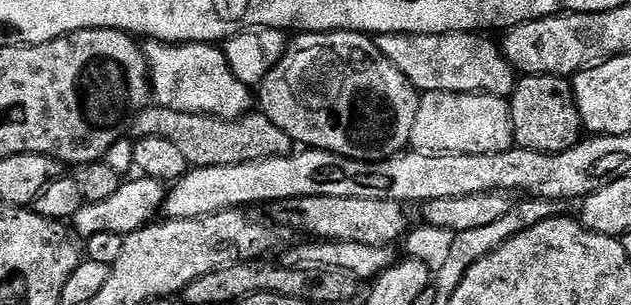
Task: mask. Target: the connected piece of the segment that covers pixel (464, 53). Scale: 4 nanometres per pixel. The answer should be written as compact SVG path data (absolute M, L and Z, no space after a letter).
M481 32L472 34L378 34L379 52L407 76L419 92L490 94L508 99L519 78L498 43Z

